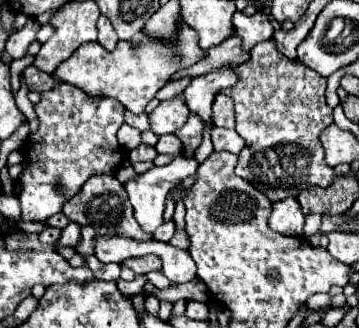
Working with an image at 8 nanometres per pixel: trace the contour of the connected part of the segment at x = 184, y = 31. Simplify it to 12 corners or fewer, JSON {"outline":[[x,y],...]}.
{"outline":[[176,36],[82,44],[54,76],[142,114],[206,50]]}

